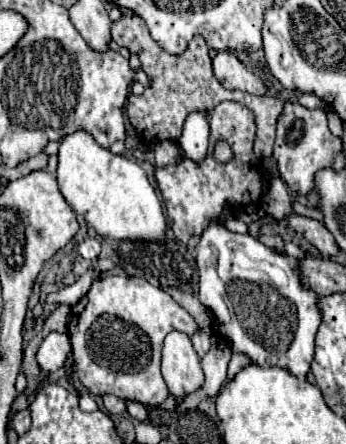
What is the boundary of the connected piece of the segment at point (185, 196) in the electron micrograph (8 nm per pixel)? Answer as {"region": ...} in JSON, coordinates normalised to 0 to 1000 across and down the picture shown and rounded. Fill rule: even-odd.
{"region":[[[679,227],[633,232],[610,255],[610,304],[604,336],[587,363],[546,363],[540,354],[506,372],[454,376],[448,403],[477,453],[483,489],[494,493],[494,516],[506,534],[540,547],[564,525],[587,525],[592,507],[633,489],[650,462],[749,462],[766,430],[766,399],[754,385],[754,367],[731,345],[731,318],[743,300],[743,277],[731,255]],[[627,318],[662,322],[673,340],[673,358],[662,367],[633,367],[616,354],[616,336]]]}

